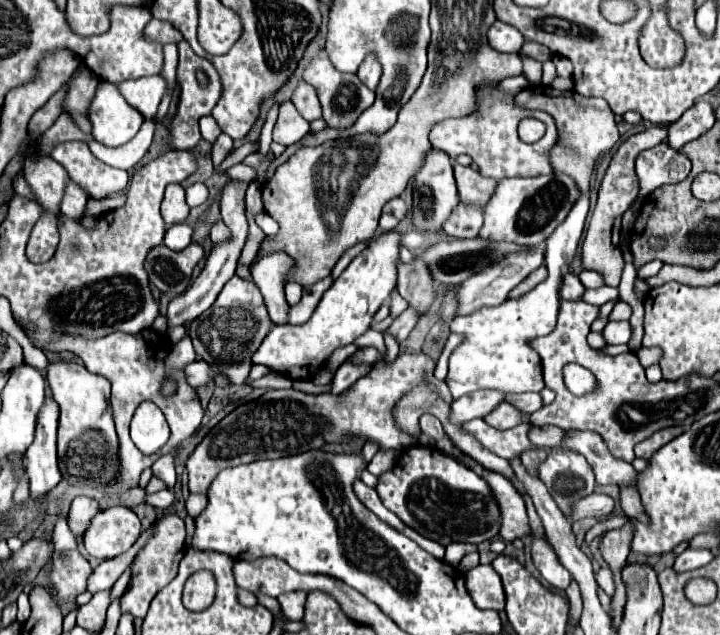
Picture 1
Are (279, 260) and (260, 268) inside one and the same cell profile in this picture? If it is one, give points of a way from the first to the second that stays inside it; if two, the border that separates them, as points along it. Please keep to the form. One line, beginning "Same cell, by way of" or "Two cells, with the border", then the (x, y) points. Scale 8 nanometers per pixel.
Same cell, by way of (269, 266)

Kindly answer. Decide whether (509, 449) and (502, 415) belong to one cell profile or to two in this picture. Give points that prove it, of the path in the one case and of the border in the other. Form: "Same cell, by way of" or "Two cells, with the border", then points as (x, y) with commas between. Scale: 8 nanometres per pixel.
Two cells, with the border (485, 419), (485, 422), (488, 422), (493, 428), (497, 428), (497, 430), (510, 430), (527, 420)

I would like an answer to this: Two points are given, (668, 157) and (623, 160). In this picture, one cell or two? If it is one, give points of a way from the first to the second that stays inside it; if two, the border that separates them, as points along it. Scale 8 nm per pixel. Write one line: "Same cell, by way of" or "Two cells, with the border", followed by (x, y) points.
Two cells, with the border (638, 199), (640, 184), (635, 168), (637, 156), (641, 152), (667, 141)

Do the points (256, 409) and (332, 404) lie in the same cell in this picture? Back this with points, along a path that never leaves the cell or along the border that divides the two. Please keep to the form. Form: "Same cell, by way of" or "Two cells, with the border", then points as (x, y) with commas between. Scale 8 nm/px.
Same cell, by way of (294, 409)

